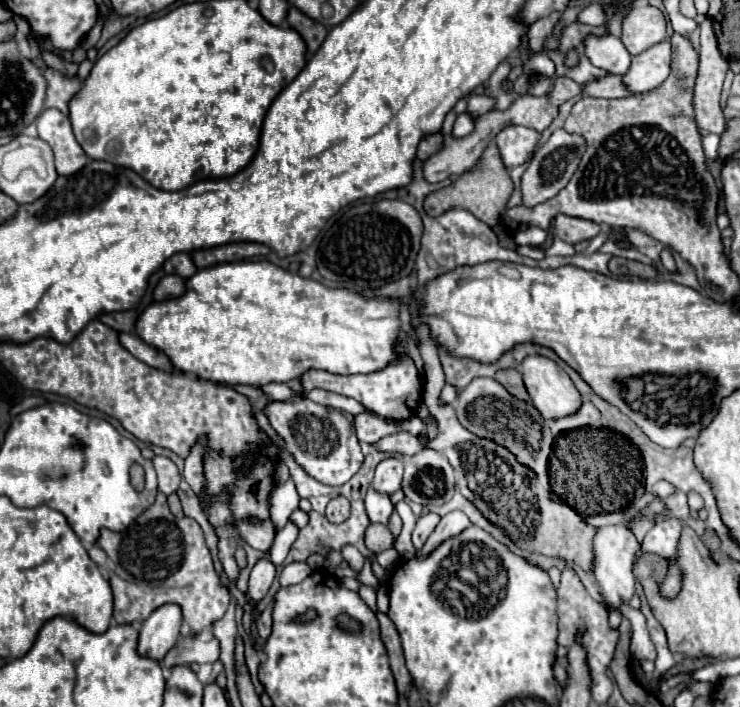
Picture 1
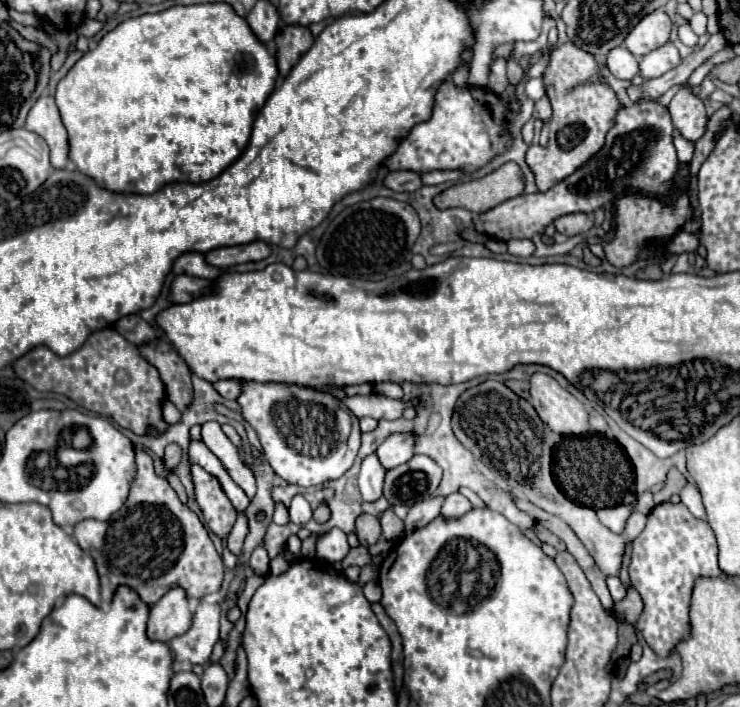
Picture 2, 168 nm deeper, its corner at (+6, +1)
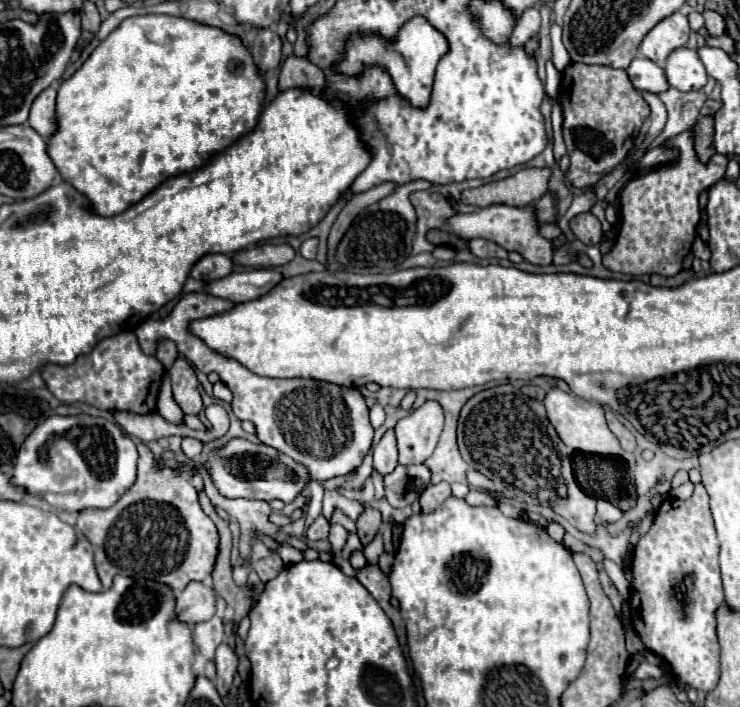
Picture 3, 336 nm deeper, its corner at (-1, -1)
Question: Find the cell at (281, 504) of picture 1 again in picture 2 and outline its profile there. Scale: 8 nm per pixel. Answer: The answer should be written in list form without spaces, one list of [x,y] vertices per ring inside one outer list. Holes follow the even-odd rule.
[[[256,547],[256,549],[252,551],[252,555],[250,555],[250,567],[252,567],[258,575],[268,575],[268,571],[270,571],[268,565],[270,565],[270,559],[268,559],[264,547]]]

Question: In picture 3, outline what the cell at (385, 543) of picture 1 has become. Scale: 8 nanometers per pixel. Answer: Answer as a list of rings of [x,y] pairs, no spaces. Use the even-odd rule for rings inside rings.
[[[365,509],[363,511],[363,515],[357,521],[357,535],[359,535],[363,545],[369,545],[375,539],[381,523],[383,523],[383,519],[381,519],[381,513],[377,509]]]

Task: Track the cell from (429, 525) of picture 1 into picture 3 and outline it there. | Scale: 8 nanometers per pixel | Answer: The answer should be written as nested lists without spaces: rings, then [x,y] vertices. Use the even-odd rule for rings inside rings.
[[[439,483],[439,485],[429,485],[423,495],[421,495],[421,511],[423,513],[431,513],[435,511],[445,499],[451,497],[451,487],[447,483]]]

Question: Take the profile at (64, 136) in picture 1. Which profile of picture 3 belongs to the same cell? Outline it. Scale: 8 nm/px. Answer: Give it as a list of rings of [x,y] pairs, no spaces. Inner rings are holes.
[[[49,87],[45,89],[31,107],[29,113],[29,125],[45,139],[49,139],[51,135],[55,135],[55,127],[57,127],[57,119],[55,119],[55,99],[57,99],[57,89]]]

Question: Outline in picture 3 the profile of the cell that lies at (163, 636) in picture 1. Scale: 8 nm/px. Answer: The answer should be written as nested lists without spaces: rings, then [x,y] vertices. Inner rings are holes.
[[[189,583],[175,599],[175,615],[179,623],[195,625],[211,619],[215,613],[215,597],[213,591],[203,583]]]

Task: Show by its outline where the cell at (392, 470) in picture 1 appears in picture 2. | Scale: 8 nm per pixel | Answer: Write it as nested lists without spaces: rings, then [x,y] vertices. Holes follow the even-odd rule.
[[[404,431],[404,433],[392,433],[390,437],[384,439],[384,443],[378,447],[378,457],[380,463],[386,469],[394,469],[396,465],[406,463],[414,455],[414,445],[416,445],[416,431]]]

